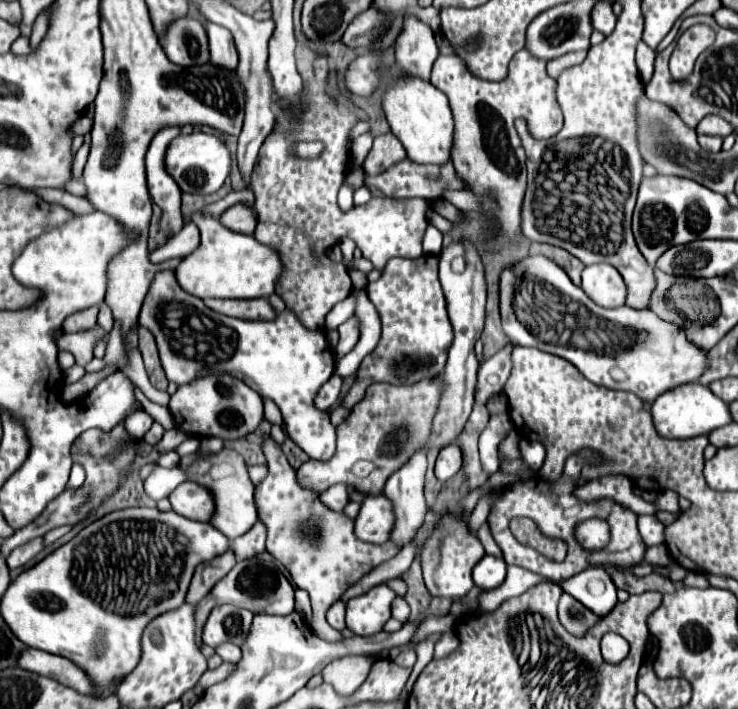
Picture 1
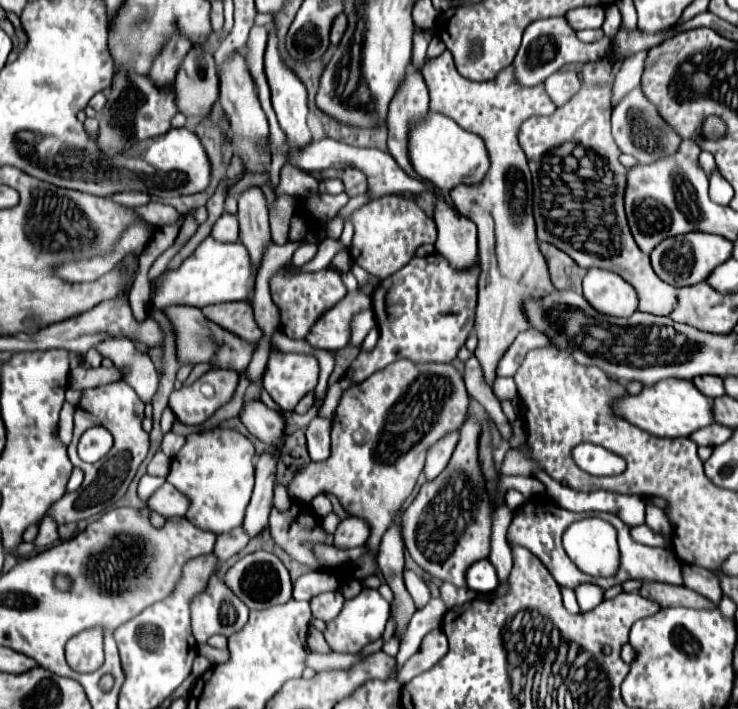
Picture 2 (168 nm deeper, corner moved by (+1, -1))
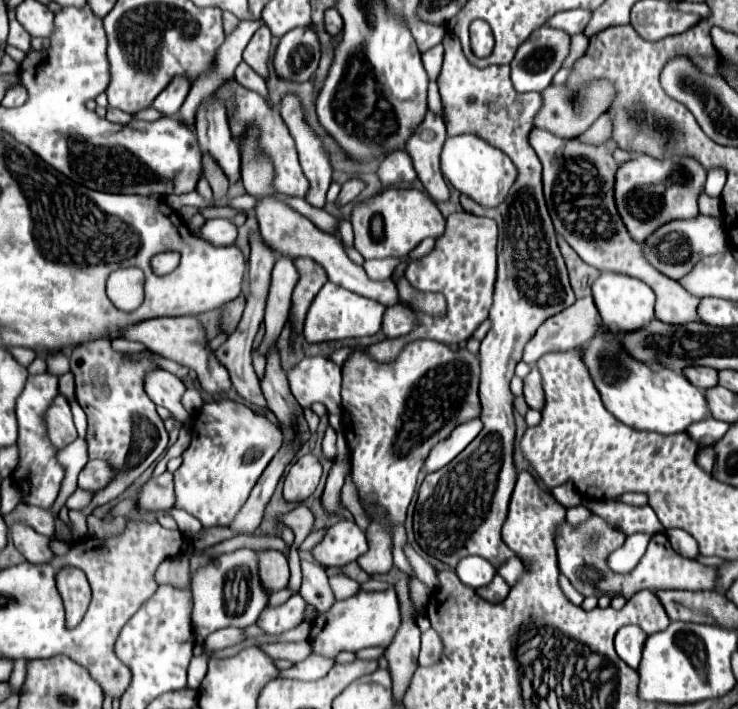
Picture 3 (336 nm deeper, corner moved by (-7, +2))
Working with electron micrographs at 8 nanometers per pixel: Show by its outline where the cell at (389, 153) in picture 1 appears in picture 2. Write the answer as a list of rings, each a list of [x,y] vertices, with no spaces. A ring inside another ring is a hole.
[[[352,166],[344,170],[342,182],[346,186],[346,194],[350,194],[350,196],[356,196],[356,194],[368,190],[368,178],[366,178],[366,174],[362,170],[358,170],[358,168],[352,168]]]

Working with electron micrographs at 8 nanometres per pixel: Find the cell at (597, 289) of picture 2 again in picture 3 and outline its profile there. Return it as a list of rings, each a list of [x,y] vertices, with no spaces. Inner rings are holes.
[[[602,273],[592,285],[592,295],[594,295],[594,303],[600,311],[600,317],[608,329],[638,331],[640,327],[646,327],[654,319],[656,295],[640,279],[620,275],[620,273]]]

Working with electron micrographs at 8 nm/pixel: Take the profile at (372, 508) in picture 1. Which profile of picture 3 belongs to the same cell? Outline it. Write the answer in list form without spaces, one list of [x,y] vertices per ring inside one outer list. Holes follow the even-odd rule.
[[[340,519],[328,527],[322,541],[312,547],[312,557],[322,567],[344,567],[368,551],[366,535],[354,521]]]

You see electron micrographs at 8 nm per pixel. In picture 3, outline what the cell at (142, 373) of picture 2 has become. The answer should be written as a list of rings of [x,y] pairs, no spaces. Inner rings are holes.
[[[152,371],[148,377],[146,377],[146,393],[150,395],[150,399],[160,405],[160,407],[166,407],[172,417],[180,423],[184,423],[188,419],[188,413],[186,409],[182,407],[182,395],[186,391],[184,383],[174,377],[172,373],[168,371]]]

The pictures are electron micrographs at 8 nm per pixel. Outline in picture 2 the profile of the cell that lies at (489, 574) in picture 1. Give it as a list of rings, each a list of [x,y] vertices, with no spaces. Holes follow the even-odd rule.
[[[488,560],[474,562],[466,572],[466,584],[470,590],[480,594],[490,594],[498,588],[498,574]]]

